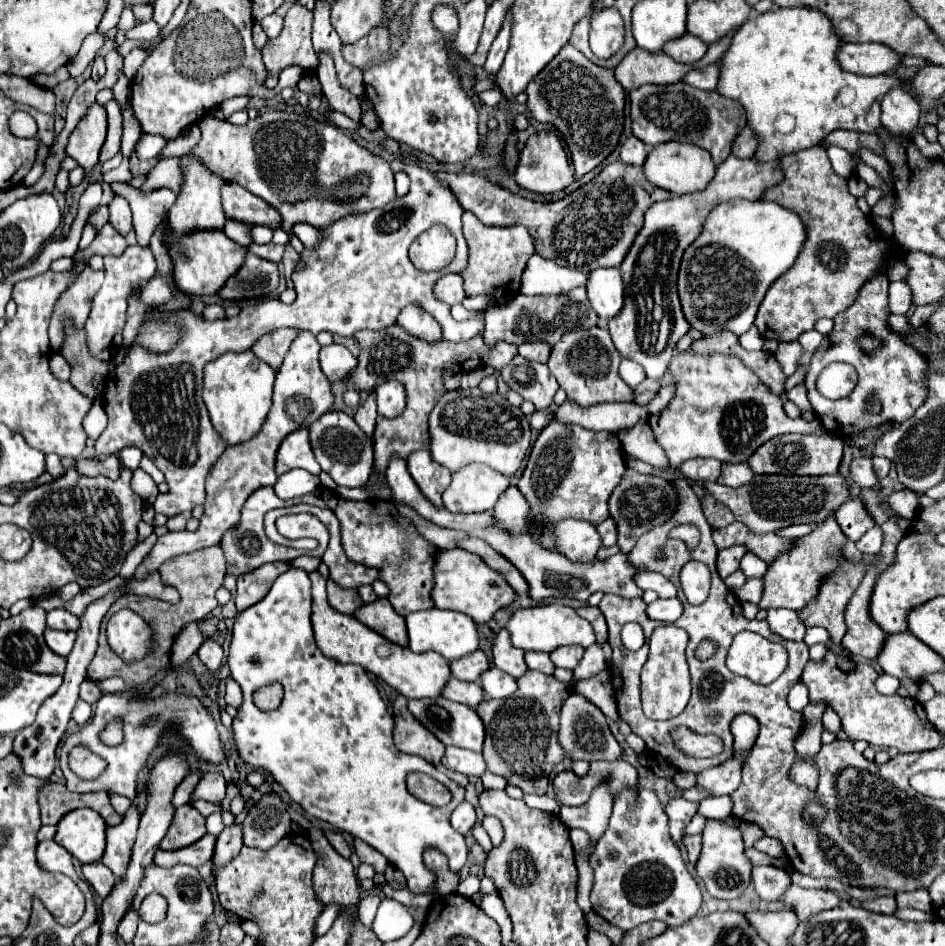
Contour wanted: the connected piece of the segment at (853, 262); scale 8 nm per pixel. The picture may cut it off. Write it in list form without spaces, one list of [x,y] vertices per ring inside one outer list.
[[[810,147],[810,149],[802,149],[800,153],[782,157],[780,169],[784,173],[782,183],[770,187],[762,199],[776,201],[782,207],[794,211],[806,227],[806,243],[804,243],[802,251],[798,253],[792,269],[788,269],[784,275],[780,275],[770,285],[770,289],[758,309],[754,325],[758,327],[760,335],[766,339],[796,341],[800,333],[814,327],[816,319],[820,319],[820,317],[834,319],[840,311],[844,311],[848,305],[852,305],[858,289],[866,283],[866,279],[872,277],[874,269],[878,269],[878,265],[886,259],[886,255],[890,253],[890,259],[898,255],[898,245],[894,241],[888,241],[888,237],[884,237],[870,223],[868,215],[864,215],[856,207],[856,197],[852,197],[848,193],[848,181],[834,173],[824,147]]]

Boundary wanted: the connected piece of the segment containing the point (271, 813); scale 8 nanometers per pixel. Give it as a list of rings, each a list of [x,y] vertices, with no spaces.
[[[276,793],[262,797],[254,807],[248,809],[248,815],[242,823],[244,845],[270,849],[284,835],[290,833],[290,815],[286,815],[286,805]]]

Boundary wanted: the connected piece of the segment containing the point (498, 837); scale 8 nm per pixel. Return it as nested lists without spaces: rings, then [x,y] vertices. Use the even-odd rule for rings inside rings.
[[[486,816],[482,821],[482,826],[488,833],[493,847],[500,845],[504,838],[504,830],[500,820],[493,816]]]

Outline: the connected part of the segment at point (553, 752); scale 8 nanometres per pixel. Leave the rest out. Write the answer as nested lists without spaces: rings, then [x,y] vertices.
[[[528,669],[518,679],[518,691],[514,693],[514,697],[510,697],[510,701],[484,701],[478,705],[476,713],[486,727],[482,753],[492,773],[506,777],[508,783],[520,787],[524,793],[546,793],[552,769],[556,767],[556,763],[562,763],[564,759],[564,753],[560,753],[556,731],[560,719],[560,705],[570,695],[570,689],[570,683],[560,683],[552,675]]]

